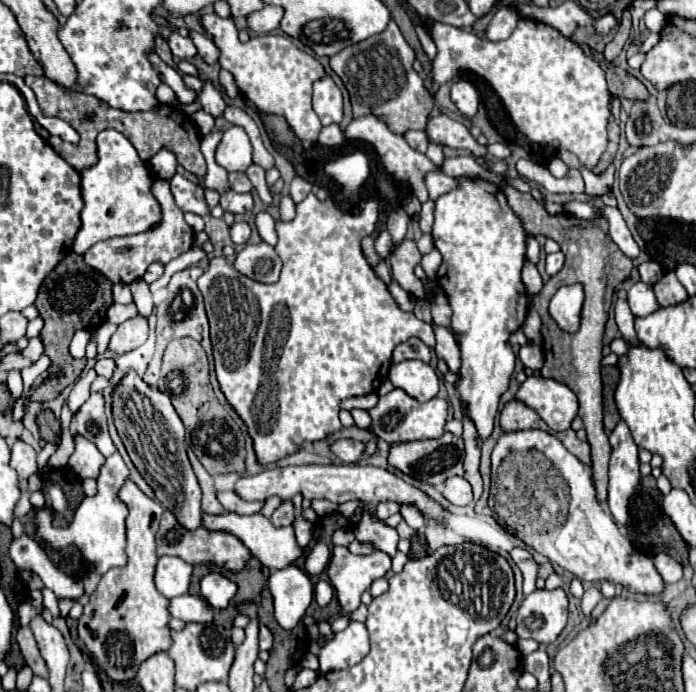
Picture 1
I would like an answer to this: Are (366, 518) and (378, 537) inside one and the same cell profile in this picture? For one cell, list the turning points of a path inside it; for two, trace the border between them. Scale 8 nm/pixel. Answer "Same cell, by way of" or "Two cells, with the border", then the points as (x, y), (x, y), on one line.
Same cell, by way of (374, 537)

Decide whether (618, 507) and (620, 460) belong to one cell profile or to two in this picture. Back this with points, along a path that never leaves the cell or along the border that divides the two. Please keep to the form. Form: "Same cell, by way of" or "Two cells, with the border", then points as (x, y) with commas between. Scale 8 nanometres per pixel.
Same cell, by way of (621, 504)

